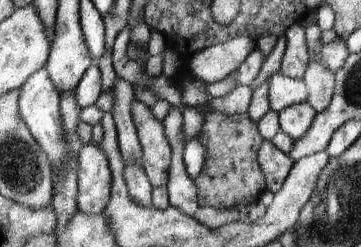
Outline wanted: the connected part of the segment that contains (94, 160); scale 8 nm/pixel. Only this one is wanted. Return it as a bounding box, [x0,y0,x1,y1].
[79,144,113,214]

